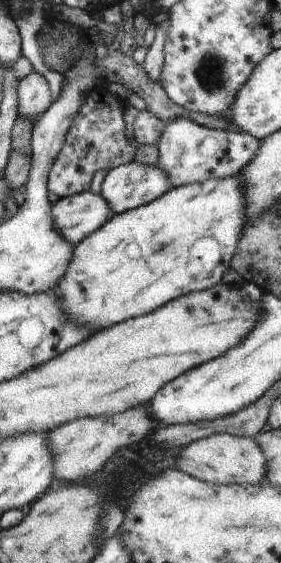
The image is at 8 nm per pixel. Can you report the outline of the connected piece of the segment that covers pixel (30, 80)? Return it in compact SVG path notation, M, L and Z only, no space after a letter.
M36 70L20 80L17 84L17 118L34 126L54 102L50 89L46 78Z

